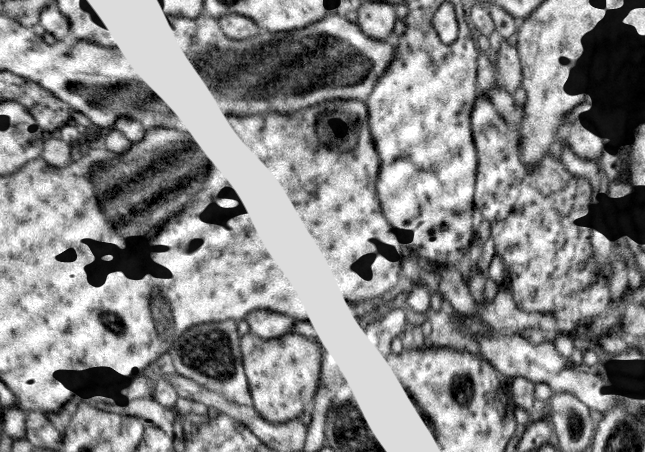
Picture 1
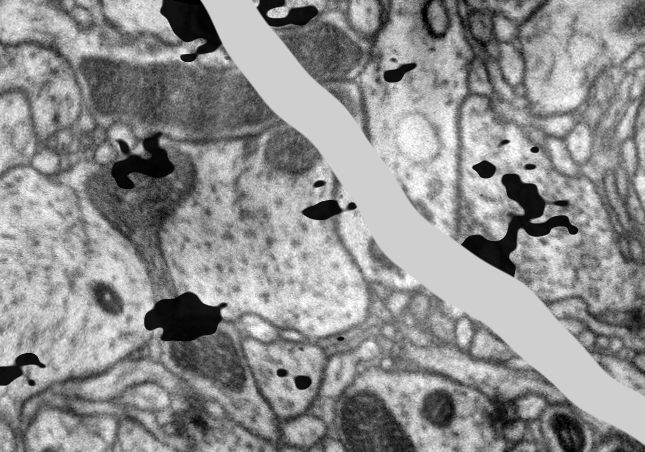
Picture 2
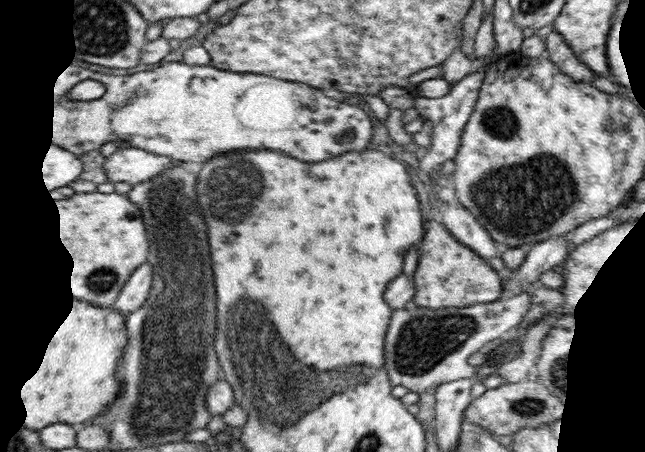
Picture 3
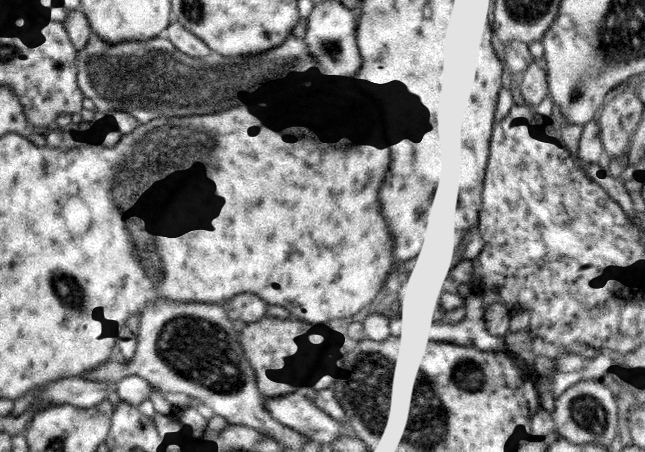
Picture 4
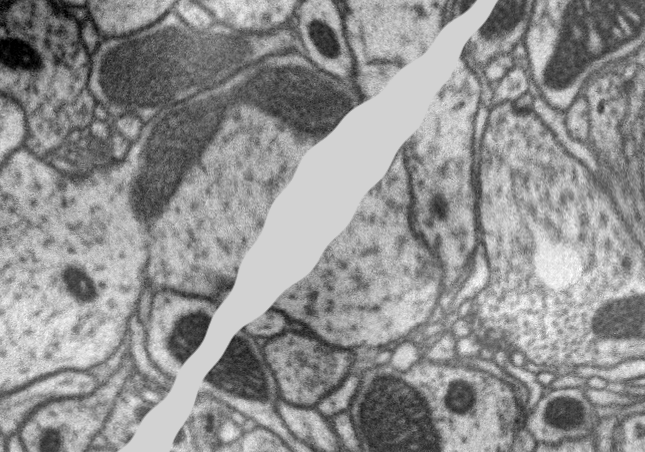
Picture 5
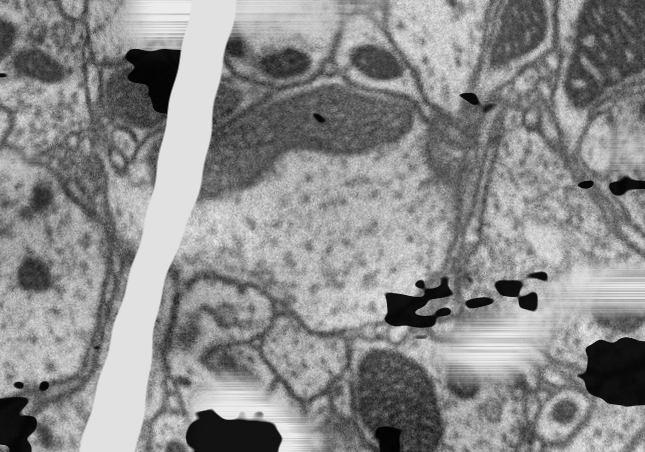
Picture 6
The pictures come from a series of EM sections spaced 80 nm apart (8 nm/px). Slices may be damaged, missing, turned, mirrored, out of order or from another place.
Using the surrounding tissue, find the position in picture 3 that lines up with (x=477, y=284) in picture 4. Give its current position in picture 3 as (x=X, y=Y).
(x=400, y=102)

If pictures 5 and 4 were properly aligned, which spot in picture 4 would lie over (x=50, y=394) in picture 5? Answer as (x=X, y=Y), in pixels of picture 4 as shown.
(x=52, y=403)

